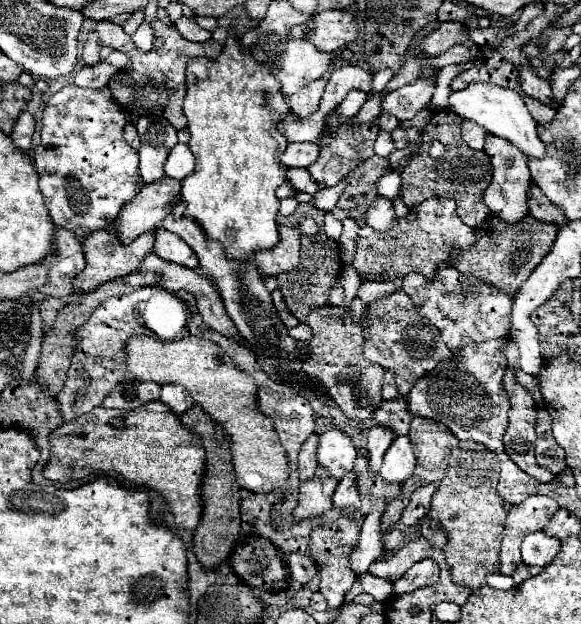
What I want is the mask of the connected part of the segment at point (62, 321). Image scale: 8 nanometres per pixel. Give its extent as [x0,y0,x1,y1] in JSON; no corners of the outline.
[34,272,158,398]

